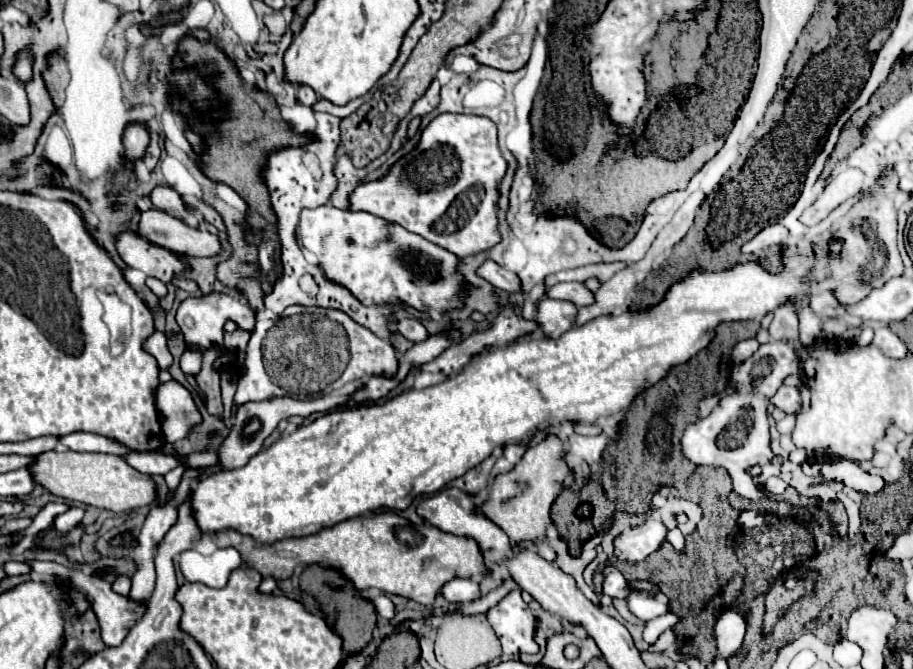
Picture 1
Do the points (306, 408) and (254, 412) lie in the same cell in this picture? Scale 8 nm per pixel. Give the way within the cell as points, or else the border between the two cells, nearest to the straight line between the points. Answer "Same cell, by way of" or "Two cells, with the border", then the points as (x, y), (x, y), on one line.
Same cell, by way of (280, 406)

